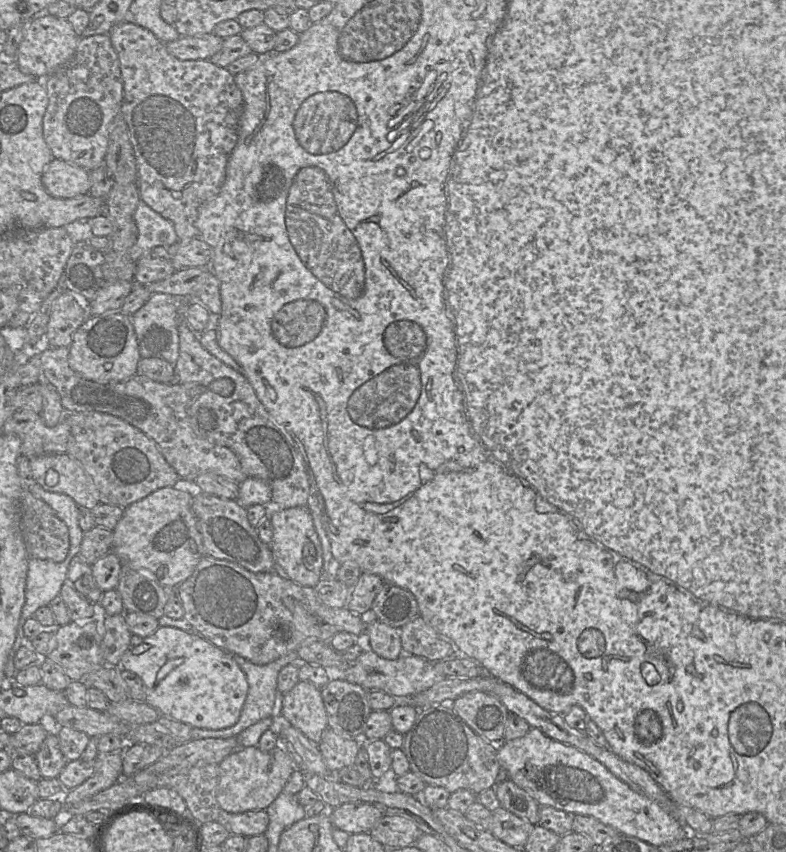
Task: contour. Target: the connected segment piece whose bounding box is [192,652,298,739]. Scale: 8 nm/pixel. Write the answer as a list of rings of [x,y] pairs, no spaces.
[[[290,652],[277,660],[265,665],[254,664],[247,659],[237,655],[231,654],[233,659],[237,662],[240,668],[245,673],[248,682],[248,694],[244,702],[240,717],[235,725],[229,728],[220,730],[208,730],[203,728],[192,729],[192,739],[203,739],[201,737],[227,737],[228,735],[238,736],[242,731],[251,725],[259,722],[262,719],[273,717],[277,712],[279,702],[279,692],[277,689],[277,679],[279,671],[287,664],[298,663],[298,656],[296,652]]]

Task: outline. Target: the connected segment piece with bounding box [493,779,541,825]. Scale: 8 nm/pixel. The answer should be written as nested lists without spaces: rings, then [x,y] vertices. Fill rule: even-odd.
[[[511,779],[495,783],[493,789],[501,808],[508,810],[533,825],[539,824],[539,808],[541,805]]]

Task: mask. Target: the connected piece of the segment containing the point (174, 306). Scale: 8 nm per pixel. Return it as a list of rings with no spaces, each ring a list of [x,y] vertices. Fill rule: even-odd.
[[[154,293],[132,315],[141,358],[158,357],[174,365],[179,357],[178,298]]]

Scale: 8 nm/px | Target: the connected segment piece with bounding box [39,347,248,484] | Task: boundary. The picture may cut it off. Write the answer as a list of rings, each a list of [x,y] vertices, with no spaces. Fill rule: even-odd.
[[[48,347],[39,358],[44,379],[56,388],[66,412],[96,411],[126,421],[157,444],[180,478],[194,481],[201,474],[213,473],[239,484],[248,478],[231,449],[199,437],[190,425],[188,409],[207,389],[205,386],[193,382],[162,384],[139,373],[116,383],[88,380],[69,366],[69,347]]]

